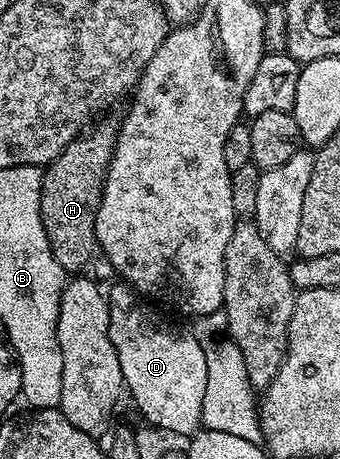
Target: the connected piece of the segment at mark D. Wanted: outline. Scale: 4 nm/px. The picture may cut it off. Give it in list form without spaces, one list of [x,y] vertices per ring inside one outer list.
[[[124,282],[107,293],[108,334],[120,359],[123,385],[131,394],[143,418],[172,434],[188,436],[202,425],[204,395],[208,384],[208,364],[197,335],[162,318],[140,304],[139,295]]]

